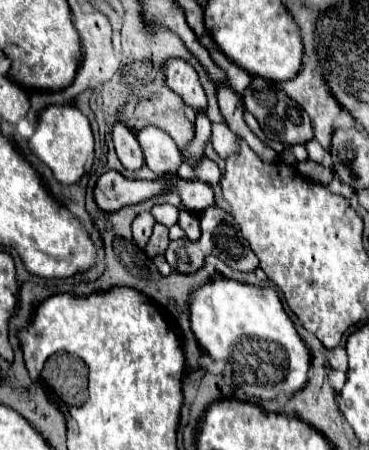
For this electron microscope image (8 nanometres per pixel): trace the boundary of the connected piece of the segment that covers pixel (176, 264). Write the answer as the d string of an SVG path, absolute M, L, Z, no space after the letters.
M170 241L164 255L170 267L178 273L194 273L204 265L204 253L198 243L192 241Z

